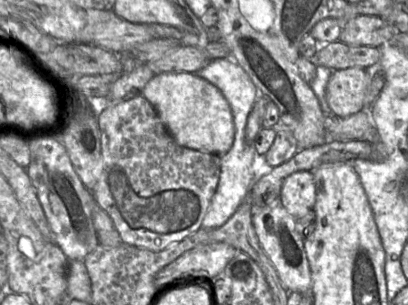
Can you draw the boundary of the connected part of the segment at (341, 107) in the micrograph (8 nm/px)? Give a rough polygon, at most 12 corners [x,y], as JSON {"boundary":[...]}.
{"boundary":[[335,70],[326,87],[331,113],[365,109],[371,70]]}

